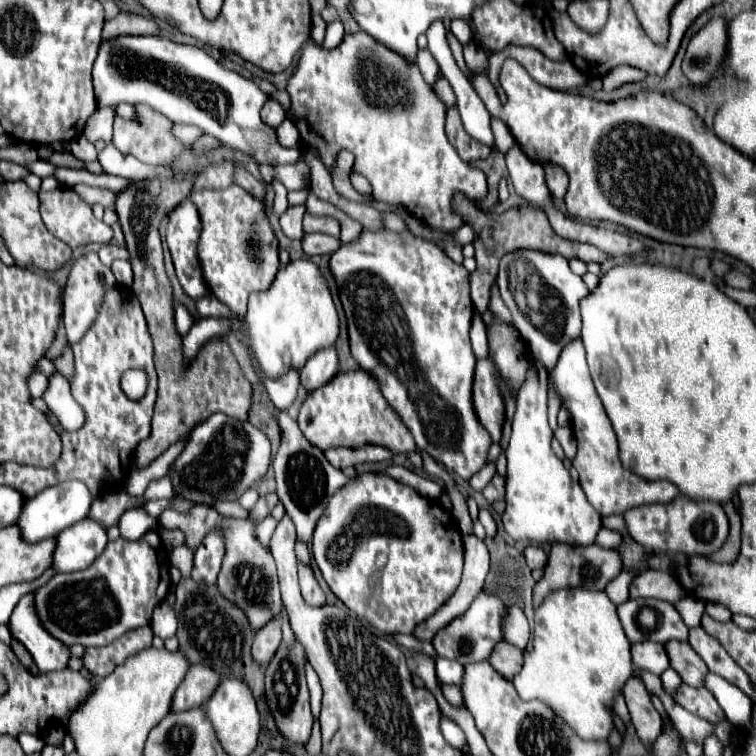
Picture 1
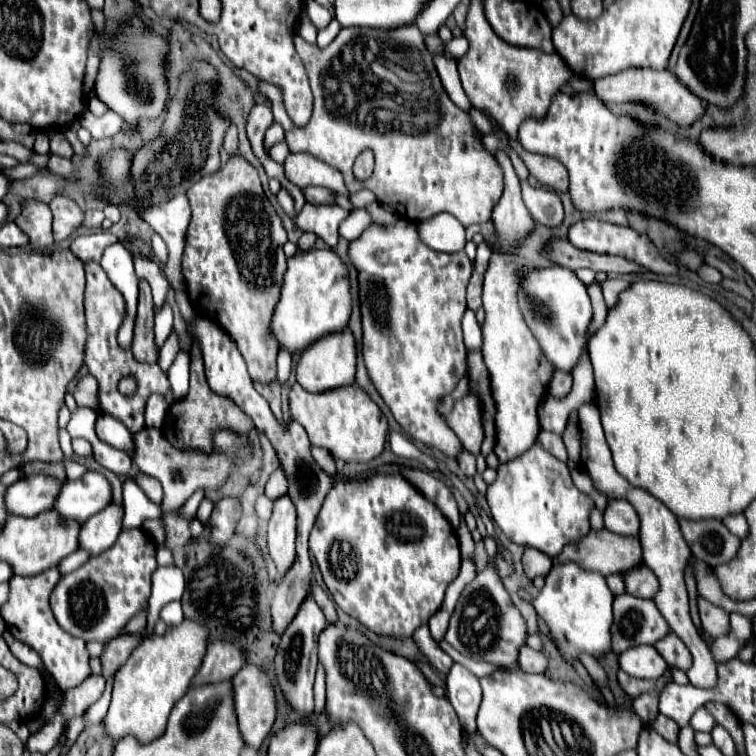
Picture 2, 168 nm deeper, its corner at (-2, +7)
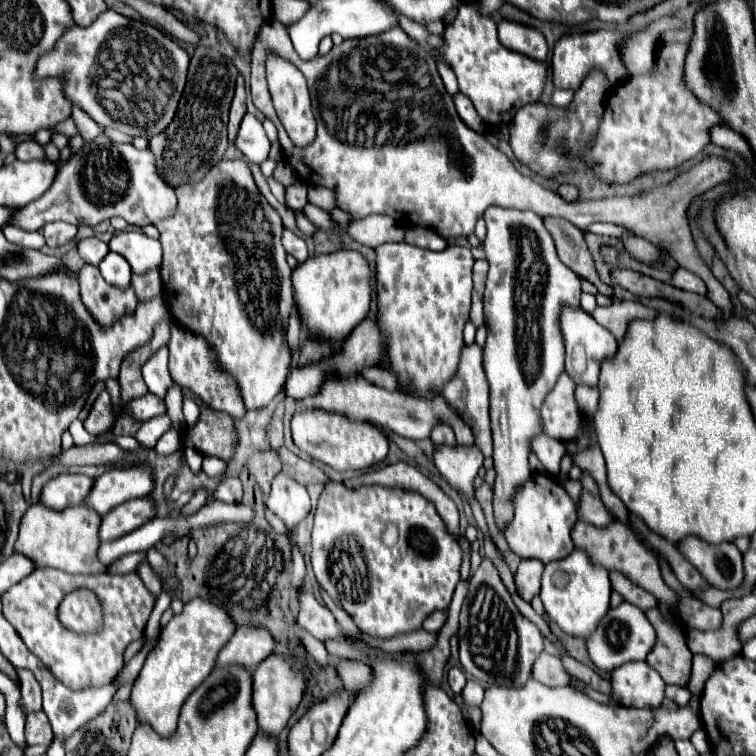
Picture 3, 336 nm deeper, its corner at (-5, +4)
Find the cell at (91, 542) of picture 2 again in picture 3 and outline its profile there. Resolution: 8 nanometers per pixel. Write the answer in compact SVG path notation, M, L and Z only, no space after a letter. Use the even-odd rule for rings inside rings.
M150 498L128 500L124 504L116 506L112 512L108 512L108 516L102 516L102 524L100 524L100 532L98 532L100 542L116 540L116 538L140 528L154 516L156 516L156 504Z

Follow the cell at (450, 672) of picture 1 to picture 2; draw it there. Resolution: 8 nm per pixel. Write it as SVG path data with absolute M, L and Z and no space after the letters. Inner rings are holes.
M455 663L447 675L447 697L457 711L465 733L475 733L475 717L481 705L479 679L467 667Z

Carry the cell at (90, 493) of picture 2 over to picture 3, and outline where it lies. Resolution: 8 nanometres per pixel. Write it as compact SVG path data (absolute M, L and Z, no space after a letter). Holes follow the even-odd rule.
M134 464L122 470L114 468L94 480L94 486L84 498L84 506L104 516L126 500L148 496L152 486L154 474L146 464Z

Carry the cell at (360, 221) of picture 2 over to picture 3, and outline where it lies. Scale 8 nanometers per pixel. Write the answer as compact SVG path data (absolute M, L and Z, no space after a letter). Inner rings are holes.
M370 214L348 224L346 234L358 244L376 248L388 240L404 240L404 228L390 216Z

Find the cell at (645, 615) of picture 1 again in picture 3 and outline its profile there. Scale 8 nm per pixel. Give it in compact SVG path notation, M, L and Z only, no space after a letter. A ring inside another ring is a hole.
M622 602L620 606L612 608L604 620L598 624L596 632L586 640L588 654L592 662L602 670L614 670L630 660L646 660L646 654L652 650L652 644L656 642L656 632L652 632L652 624L648 624L648 618L640 608L634 604Z

